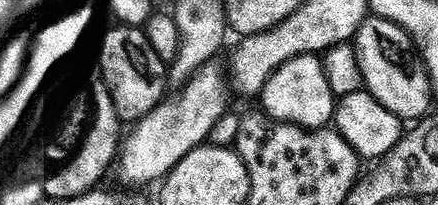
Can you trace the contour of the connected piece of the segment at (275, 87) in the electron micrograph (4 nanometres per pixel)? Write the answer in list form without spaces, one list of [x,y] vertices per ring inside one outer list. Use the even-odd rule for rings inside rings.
[[[306,54],[294,58],[279,69],[267,82],[261,101],[266,117],[279,124],[290,124],[307,132],[318,132],[332,125],[335,116],[335,93],[325,80],[322,57]]]

